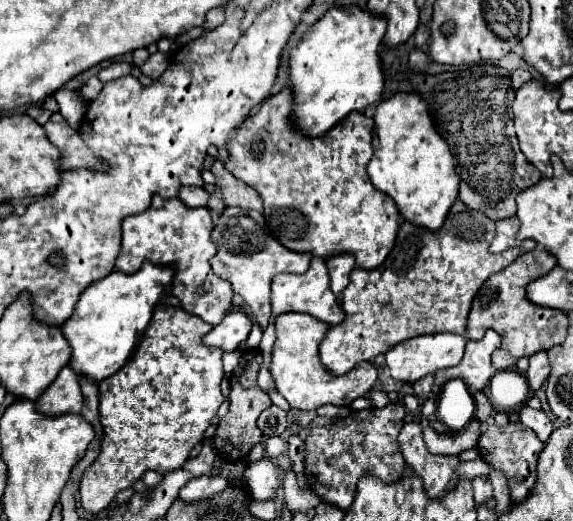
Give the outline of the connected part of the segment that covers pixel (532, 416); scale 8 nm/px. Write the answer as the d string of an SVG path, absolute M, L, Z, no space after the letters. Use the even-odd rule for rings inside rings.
M525 405L525 407L521 407L521 411L519 411L519 419L521 419L521 423L523 423L525 427L533 429L541 441L547 441L549 435L553 433L553 423L551 423L551 419L547 417L547 413L541 411L541 409L537 411L537 409L531 409L529 405Z

